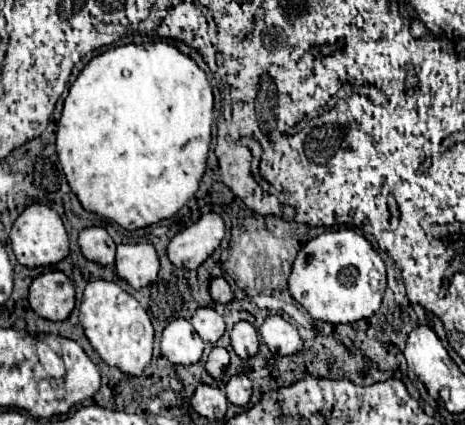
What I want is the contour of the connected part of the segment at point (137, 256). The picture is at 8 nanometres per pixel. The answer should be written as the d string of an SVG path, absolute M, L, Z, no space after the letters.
M119 244L115 272L135 290L149 286L159 272L159 258L151 244Z

